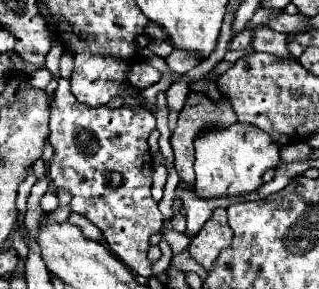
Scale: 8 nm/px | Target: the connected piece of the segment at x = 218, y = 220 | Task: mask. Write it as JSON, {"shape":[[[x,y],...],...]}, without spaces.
{"shape":[[[215,208],[211,218],[203,224],[203,228],[191,238],[189,254],[191,258],[201,264],[207,272],[211,272],[213,262],[221,254],[221,250],[231,248],[233,230],[227,224],[227,210]]]}

